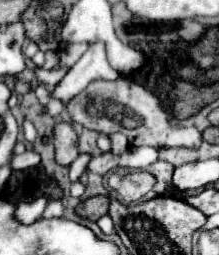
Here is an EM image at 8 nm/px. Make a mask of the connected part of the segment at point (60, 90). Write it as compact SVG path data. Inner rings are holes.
M97 42L97 44L91 44L89 50L79 58L79 62L75 62L67 70L67 74L55 84L55 88L49 92L49 96L51 98L57 98L57 100L71 100L91 80L97 80L97 78L115 80L117 76L119 74L105 60L105 46L101 42ZM91 54L95 54L93 60L91 60Z

